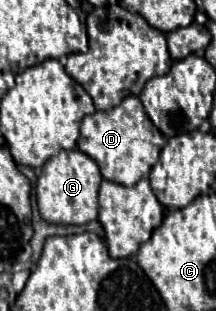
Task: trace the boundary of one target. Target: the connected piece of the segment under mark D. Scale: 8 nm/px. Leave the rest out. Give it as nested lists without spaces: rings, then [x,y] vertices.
[[[130,95],[110,111],[96,111],[84,117],[78,149],[98,163],[104,179],[132,187],[140,177],[148,177],[166,142],[167,138],[148,119],[140,99]]]

